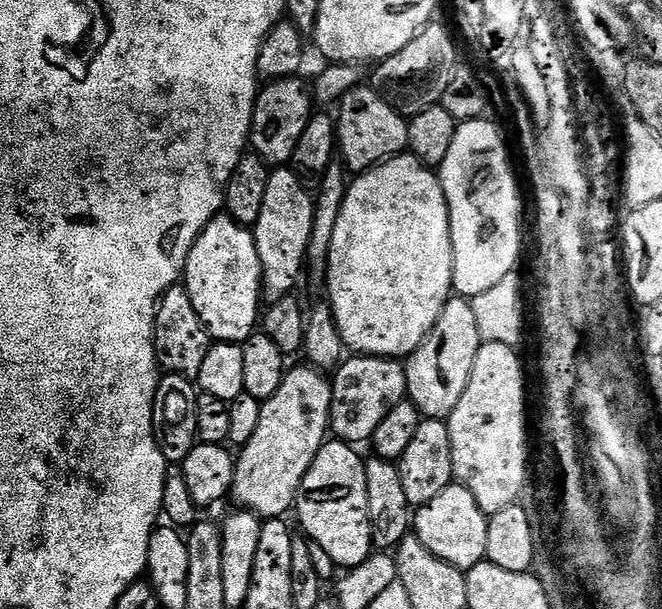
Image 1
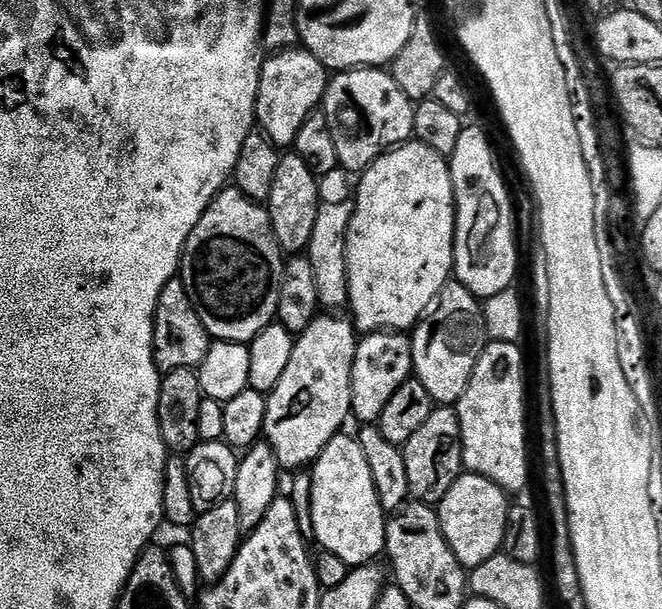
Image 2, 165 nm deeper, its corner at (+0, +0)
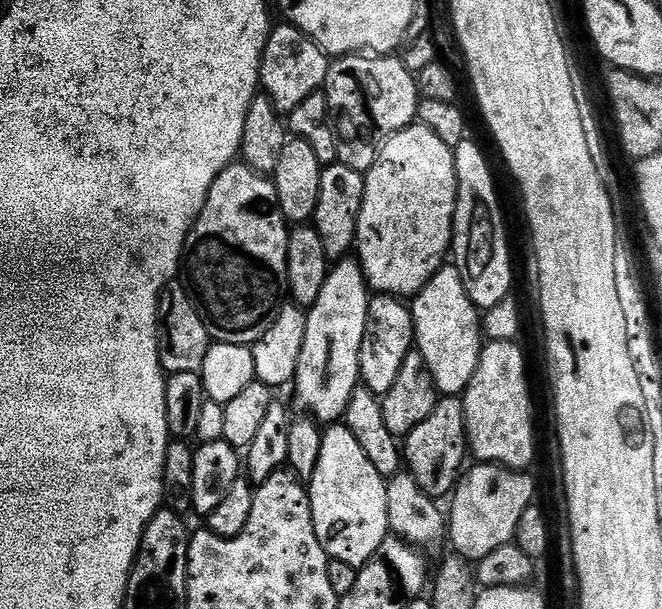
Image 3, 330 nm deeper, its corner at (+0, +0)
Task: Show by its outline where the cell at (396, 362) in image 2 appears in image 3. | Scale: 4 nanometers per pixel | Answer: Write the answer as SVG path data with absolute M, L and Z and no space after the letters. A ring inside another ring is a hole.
M373 295L368 302L366 334L360 351L360 384L383 398L394 386L406 354L413 351L415 338L411 307L399 296Z

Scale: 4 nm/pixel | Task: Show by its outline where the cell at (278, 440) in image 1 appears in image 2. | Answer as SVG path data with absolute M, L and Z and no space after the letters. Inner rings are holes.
M320 314L315 320L310 322L310 326L306 326L304 332L296 336L296 345L294 346L294 354L290 354L290 363L286 366L282 378L278 378L278 386L274 386L272 392L267 393L266 399L266 422L264 423L263 439L272 448L276 455L277 462L280 463L281 469L288 470L304 470L309 467L322 454L322 450L326 447L335 436L341 435L343 426L352 416L352 367L354 366L354 354L356 353L356 345L358 343L358 332L354 327L351 319L343 320L340 314Z

